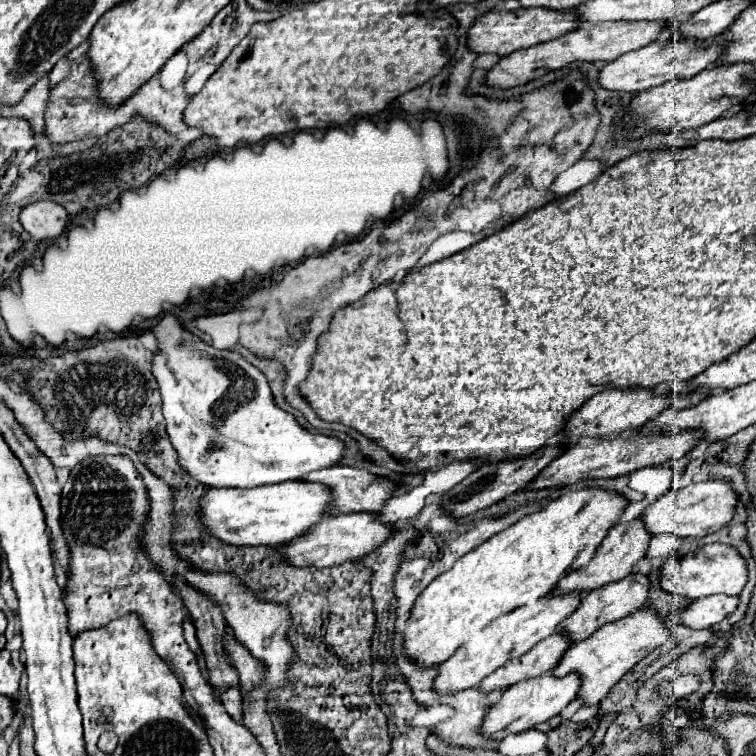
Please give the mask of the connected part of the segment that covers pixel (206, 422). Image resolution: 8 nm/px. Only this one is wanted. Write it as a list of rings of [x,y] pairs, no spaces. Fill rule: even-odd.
[[[166,314],[152,332],[160,340],[158,352],[152,358],[152,372],[162,392],[166,432],[178,454],[178,466],[188,472],[188,476],[196,478],[196,482],[208,488],[256,488],[296,480],[302,474],[330,468],[340,460],[344,444],[332,436],[310,434],[294,416],[280,410],[272,402],[266,376],[240,354],[208,346],[198,336],[184,330],[176,316],[170,314]]]

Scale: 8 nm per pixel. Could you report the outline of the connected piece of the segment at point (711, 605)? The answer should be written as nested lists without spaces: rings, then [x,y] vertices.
[[[714,594],[696,602],[690,602],[688,608],[684,610],[674,610],[668,614],[668,618],[676,624],[684,624],[690,628],[712,628],[718,624],[724,616],[734,612],[738,606],[736,596],[724,596],[724,594]]]

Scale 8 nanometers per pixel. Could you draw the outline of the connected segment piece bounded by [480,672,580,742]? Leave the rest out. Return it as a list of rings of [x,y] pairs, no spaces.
[[[546,672],[544,676],[522,680],[520,684],[510,686],[502,698],[488,710],[488,714],[482,720],[480,732],[484,738],[492,738],[496,742],[504,740],[508,734],[518,734],[524,730],[530,730],[538,726],[540,722],[546,722],[548,718],[556,716],[562,708],[566,708],[580,690],[580,678],[576,674],[570,674],[566,678],[556,678],[552,672]]]

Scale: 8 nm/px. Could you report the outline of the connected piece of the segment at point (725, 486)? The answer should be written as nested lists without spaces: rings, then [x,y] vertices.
[[[708,480],[700,484],[690,484],[680,490],[670,490],[664,496],[660,496],[656,502],[648,504],[640,512],[640,520],[644,522],[646,530],[656,536],[656,534],[672,534],[678,538],[704,538],[722,526],[726,526],[736,508],[736,494],[732,492],[732,486],[728,480]]]

